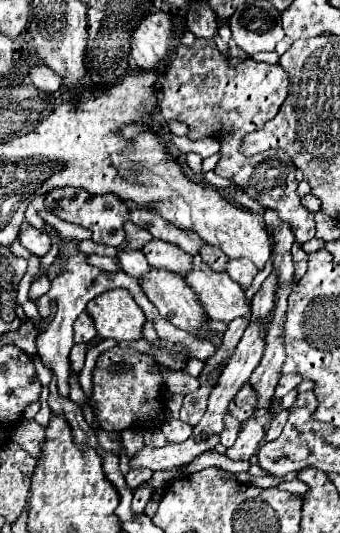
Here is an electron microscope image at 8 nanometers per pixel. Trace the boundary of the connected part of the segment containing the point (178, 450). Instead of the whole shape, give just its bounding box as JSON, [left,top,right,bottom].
[129,437,219,471]

